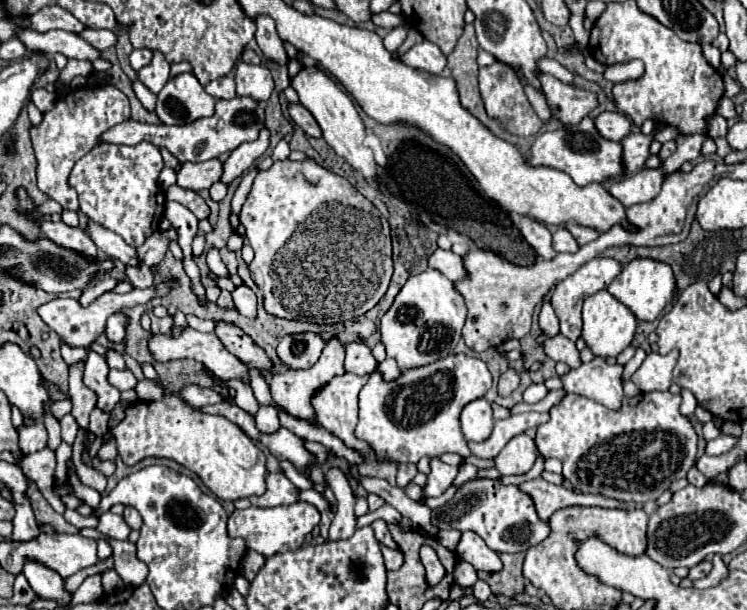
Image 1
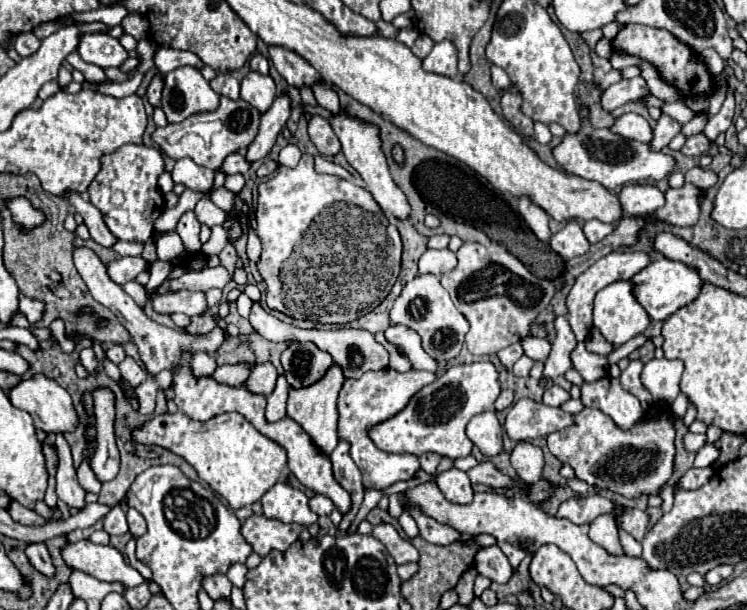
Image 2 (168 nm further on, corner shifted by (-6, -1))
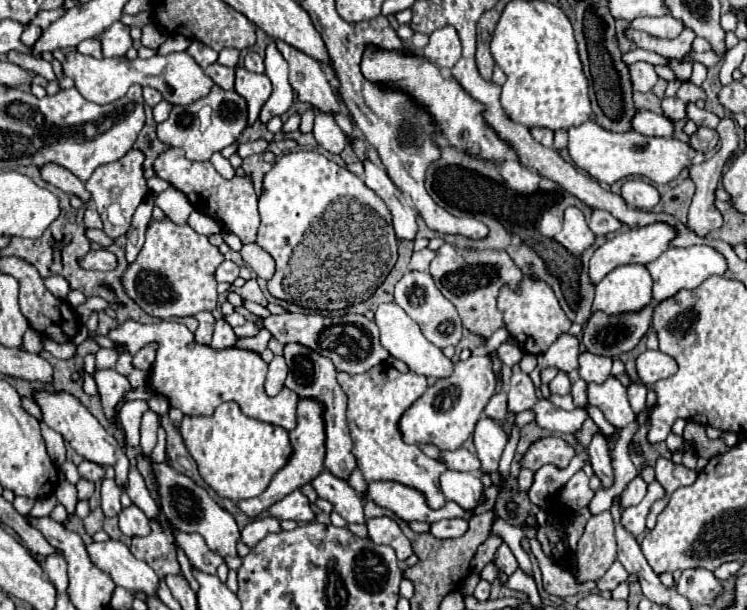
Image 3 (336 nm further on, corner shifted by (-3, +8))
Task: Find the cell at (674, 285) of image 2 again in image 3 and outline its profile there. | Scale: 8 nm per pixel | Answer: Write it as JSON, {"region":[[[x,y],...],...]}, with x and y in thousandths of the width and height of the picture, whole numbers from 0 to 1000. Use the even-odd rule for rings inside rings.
{"region":[[[929,402],[929,405],[897,405],[865,438],[876,457],[876,484],[873,484],[876,497],[886,497],[889,490],[905,484],[910,474],[929,474],[953,451],[969,451],[975,441],[975,431],[956,405]]]}

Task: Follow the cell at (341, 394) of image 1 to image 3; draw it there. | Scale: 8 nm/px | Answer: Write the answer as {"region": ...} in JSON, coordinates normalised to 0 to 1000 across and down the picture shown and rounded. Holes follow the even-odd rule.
{"region":[[[511,595],[485,615],[452,611],[452,628],[466,648],[466,700],[474,723],[474,749],[479,769],[490,789],[530,789],[544,798],[562,805],[578,834],[589,834],[597,825],[594,808],[589,805],[589,779],[597,772],[597,762],[586,752],[576,752],[565,743],[560,730],[538,723],[533,693],[535,680],[568,648],[573,628],[570,618],[557,611],[535,611],[519,595]]]}

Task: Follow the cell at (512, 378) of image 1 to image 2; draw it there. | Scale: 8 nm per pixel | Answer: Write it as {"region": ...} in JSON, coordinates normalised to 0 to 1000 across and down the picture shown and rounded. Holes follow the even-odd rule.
{"region":[[[671,639],[668,652],[663,656],[663,672],[673,672],[689,659],[689,643],[687,639]]]}

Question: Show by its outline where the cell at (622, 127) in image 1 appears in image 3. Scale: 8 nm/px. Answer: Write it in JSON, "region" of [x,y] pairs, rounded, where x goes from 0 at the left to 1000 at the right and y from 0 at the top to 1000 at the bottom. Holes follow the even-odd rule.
{"region":[[[854,182],[846,195],[849,215],[870,225],[900,225],[902,202],[892,189],[878,189],[873,182]]]}

